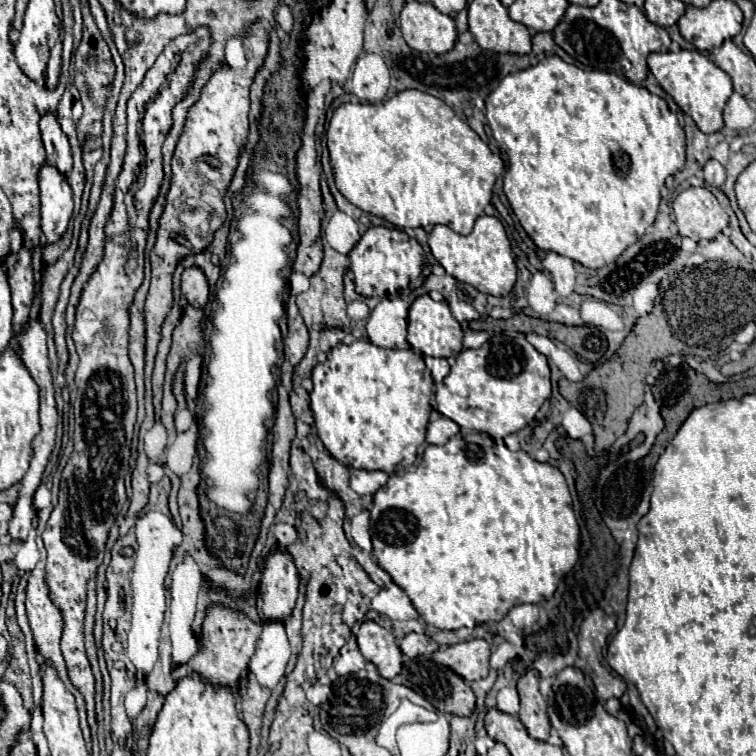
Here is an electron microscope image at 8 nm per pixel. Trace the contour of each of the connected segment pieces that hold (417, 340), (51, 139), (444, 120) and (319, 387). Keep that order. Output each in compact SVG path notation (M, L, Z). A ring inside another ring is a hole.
M428 294L414 300L408 312L408 342L414 350L420 350L424 356L452 358L452 356L458 356L463 349L462 340L462 328L452 316L446 302L434 302Z
M46 112L40 118L40 132L42 132L42 142L46 148L48 164L56 164L56 168L60 168L60 172L68 174L72 170L70 144L68 144L66 134L60 128L58 118L52 112Z
M402 90L378 104L342 104L326 136L342 196L402 230L444 224L468 236L492 198L498 174L504 172L502 158L492 154L448 104L420 90Z
M356 340L352 344L342 344L328 352L326 362L316 364L312 370L314 390L310 392L310 410L314 416L314 426L318 438L326 450L344 466L362 470L382 470L396 472L400 466L412 466L416 452L426 438L428 416L432 412L430 398L434 382L430 370L426 368L420 354L414 350L386 350L378 348L368 340Z

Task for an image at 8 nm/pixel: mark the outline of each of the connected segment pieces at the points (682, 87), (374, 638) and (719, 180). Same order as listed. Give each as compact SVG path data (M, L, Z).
M680 50L648 56L648 68L658 80L658 84L664 88L664 92L674 98L674 102L684 114L692 116L692 120L704 134L714 134L724 128L722 110L730 94L734 92L732 78L724 70L720 70L712 60L702 56L698 50Z
M366 620L360 626L356 640L358 640L358 648L360 648L362 656L378 668L380 676L392 680L394 676L400 674L402 652L390 630L384 630L376 622Z
M708 160L706 166L704 166L704 182L708 186L716 186L720 188L726 180L726 170L724 166L718 162L718 160Z

